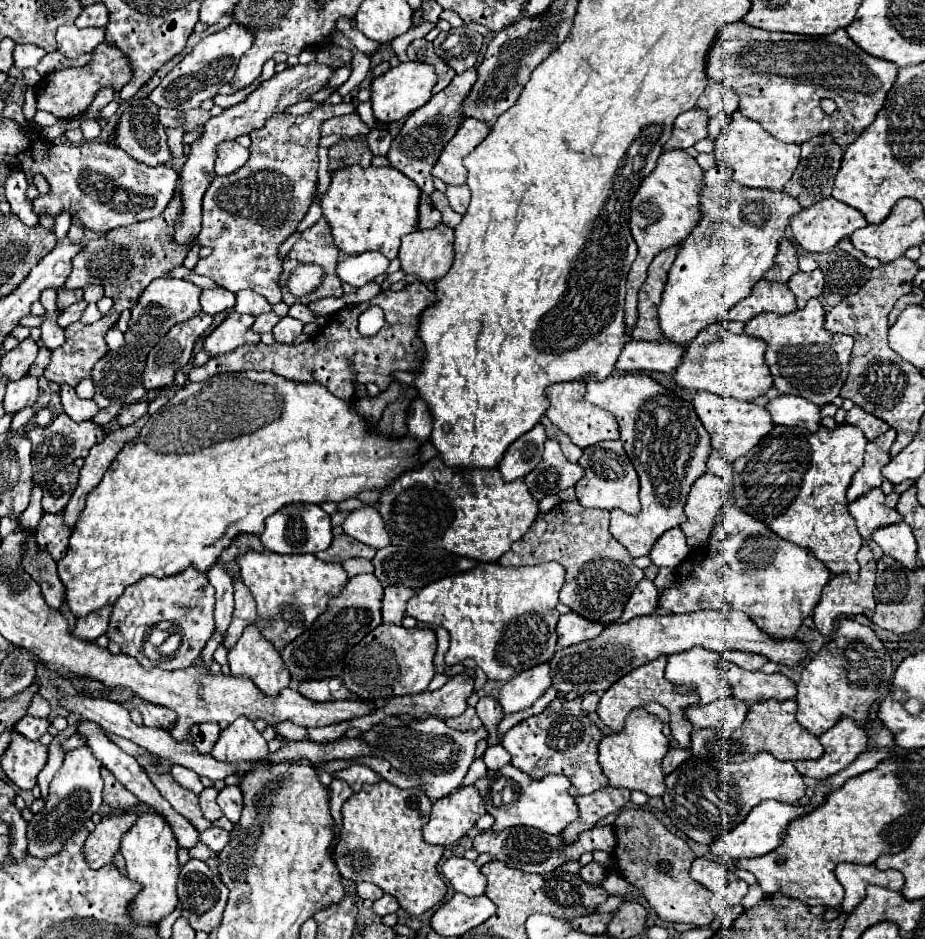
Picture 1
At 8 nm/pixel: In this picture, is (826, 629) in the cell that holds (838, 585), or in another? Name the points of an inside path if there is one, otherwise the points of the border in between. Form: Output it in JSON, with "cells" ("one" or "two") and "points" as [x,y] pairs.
{"cells":"one","points":[[826,604]]}

